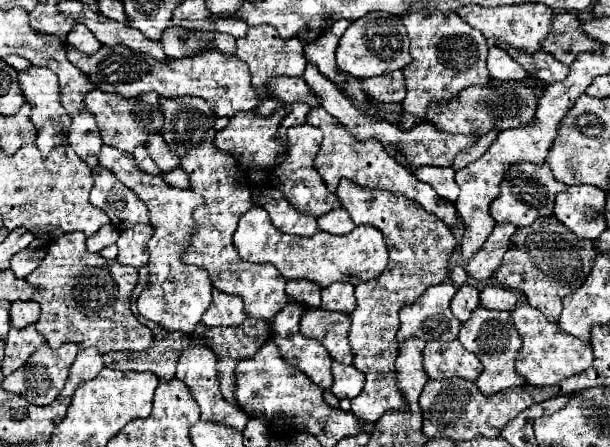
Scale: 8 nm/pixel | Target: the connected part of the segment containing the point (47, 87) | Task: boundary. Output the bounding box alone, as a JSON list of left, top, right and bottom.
[17,68,71,156]

